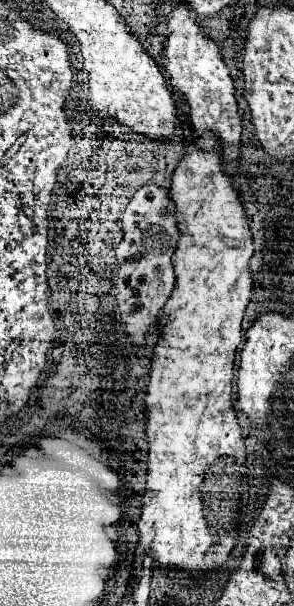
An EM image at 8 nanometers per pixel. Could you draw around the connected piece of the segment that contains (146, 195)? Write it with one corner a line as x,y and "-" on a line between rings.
154,183
142,185
134,193
132,203
126,207
122,215
122,231
124,237
116,247
116,261
118,261
116,305
132,341
136,345
142,345
148,333
148,325
164,307
174,287
172,253
178,241
176,239
178,229
170,197

